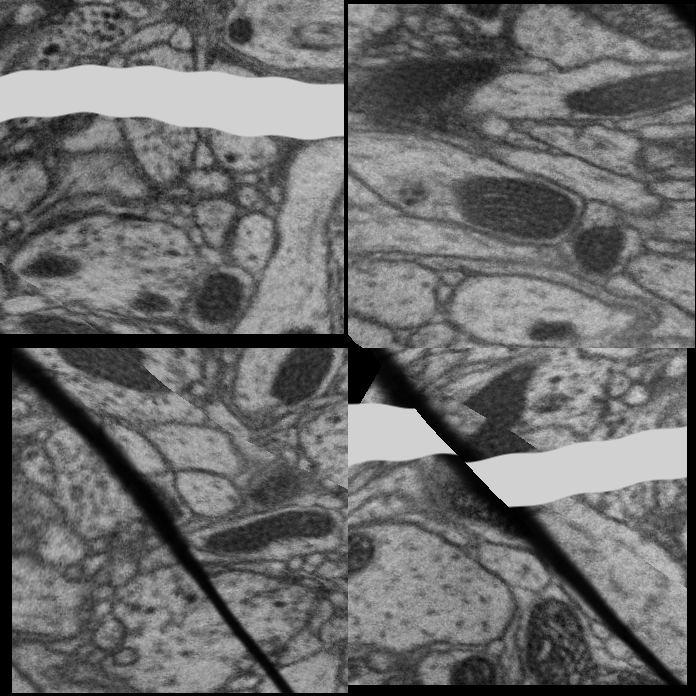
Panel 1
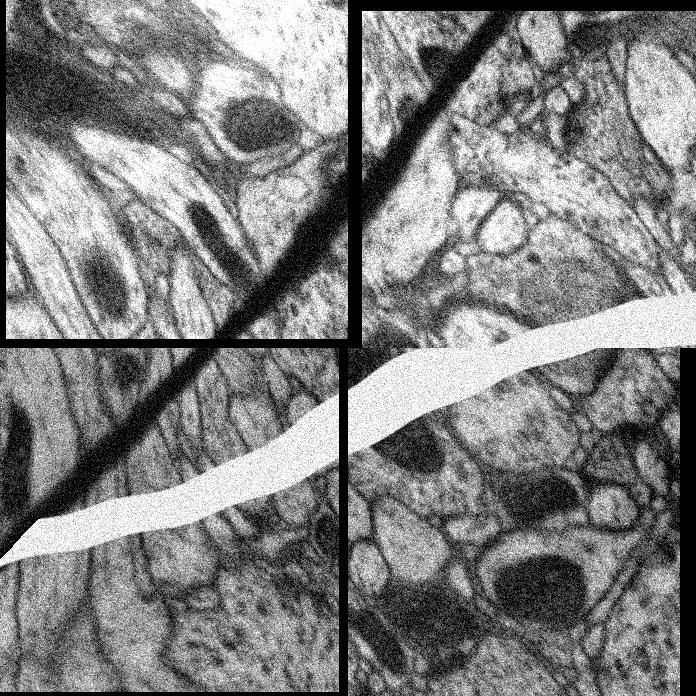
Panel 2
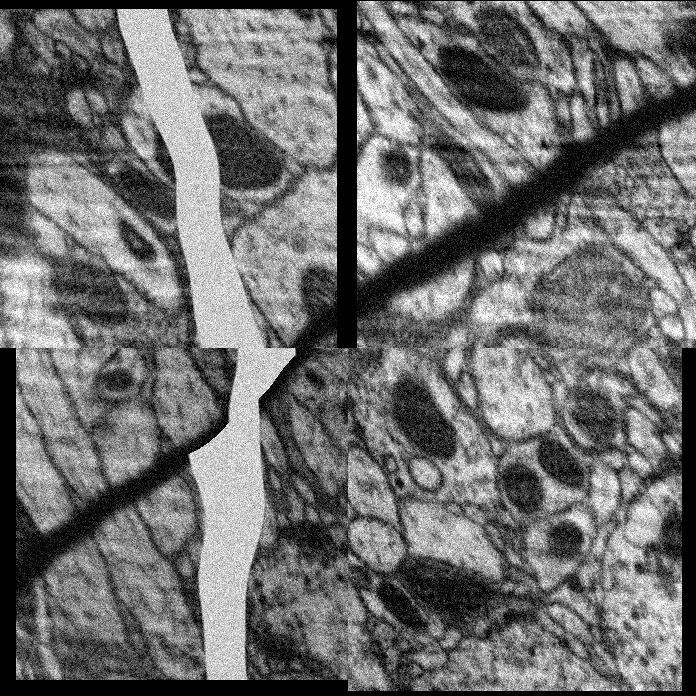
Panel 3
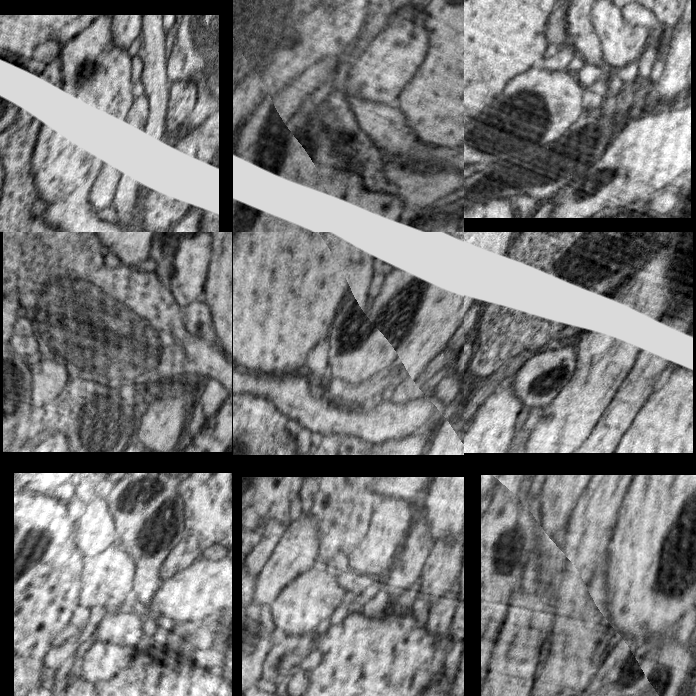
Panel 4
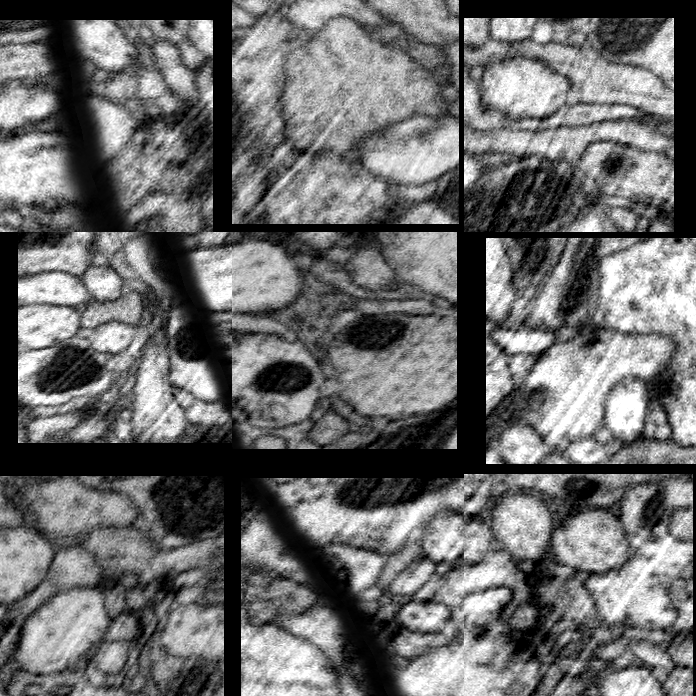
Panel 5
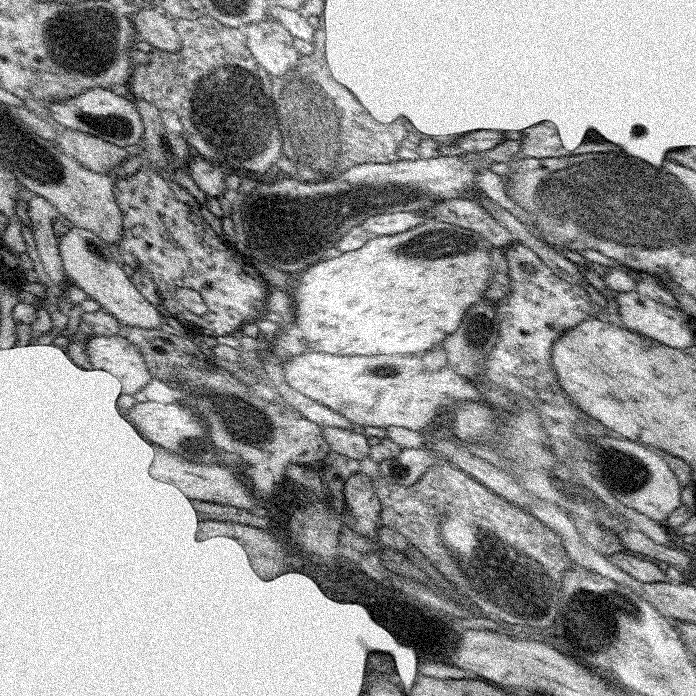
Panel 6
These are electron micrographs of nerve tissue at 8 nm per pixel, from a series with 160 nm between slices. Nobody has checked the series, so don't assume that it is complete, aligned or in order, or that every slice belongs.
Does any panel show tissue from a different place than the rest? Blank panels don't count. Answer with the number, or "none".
5

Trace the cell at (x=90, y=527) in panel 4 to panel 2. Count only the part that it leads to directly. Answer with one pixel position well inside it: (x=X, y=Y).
(x=612, y=508)

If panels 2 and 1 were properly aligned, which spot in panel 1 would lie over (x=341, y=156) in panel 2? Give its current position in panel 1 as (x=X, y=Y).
(x=540, y=633)

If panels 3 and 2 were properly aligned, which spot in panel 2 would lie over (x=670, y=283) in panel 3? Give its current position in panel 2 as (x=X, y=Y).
(x=663, y=267)

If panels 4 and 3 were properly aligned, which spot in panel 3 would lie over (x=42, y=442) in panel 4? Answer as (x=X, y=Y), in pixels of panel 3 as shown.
(x=659, y=432)

